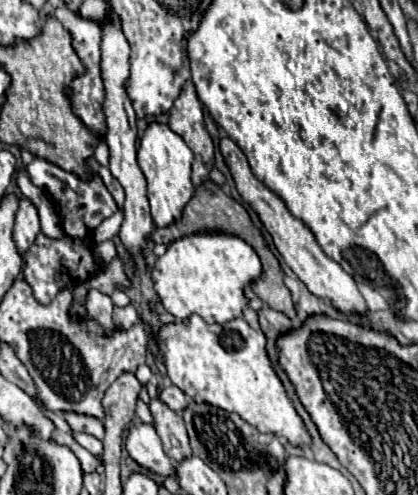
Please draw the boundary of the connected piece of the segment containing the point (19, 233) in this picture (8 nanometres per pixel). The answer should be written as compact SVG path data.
M22 200L16 212L16 222L14 222L14 232L12 232L18 254L24 254L34 244L38 232L40 232L38 210L30 200Z

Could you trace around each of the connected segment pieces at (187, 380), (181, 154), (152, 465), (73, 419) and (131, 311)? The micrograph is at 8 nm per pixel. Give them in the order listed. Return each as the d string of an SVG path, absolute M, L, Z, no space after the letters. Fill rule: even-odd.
M194 314L188 322L162 326L158 338L166 374L194 402L206 402L226 412L236 412L258 432L282 436L296 448L312 446L312 438L302 418L272 368L262 330L250 328L242 318L226 324L206 324Z
M164 124L148 126L138 148L138 166L144 172L146 182L148 182L148 200L150 200L154 226L166 228L170 224L176 224L182 218L184 206L194 196L194 186L190 180L192 160L194 160L192 150L168 126Z
M134 420L128 430L126 450L142 468L150 470L152 474L158 474L162 478L174 478L174 464L164 454L162 442L152 426Z
M68 412L68 414L66 414L66 422L68 422L68 426L70 426L74 432L86 432L86 434L92 434L92 436L96 436L98 440L104 438L104 426L102 426L102 422L100 422L98 418Z
M132 304L124 308L114 308L114 324L118 328L130 328L134 322L138 322L138 312Z

